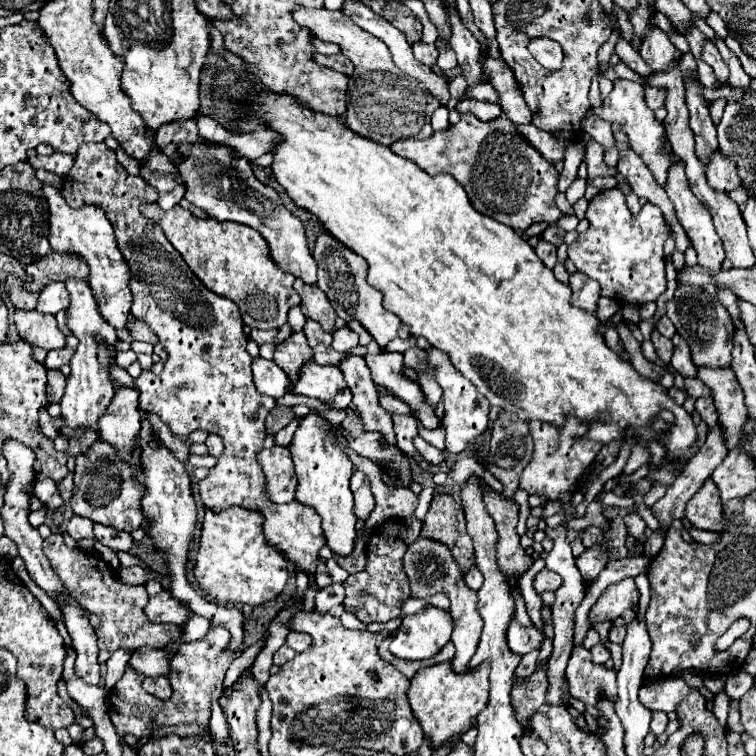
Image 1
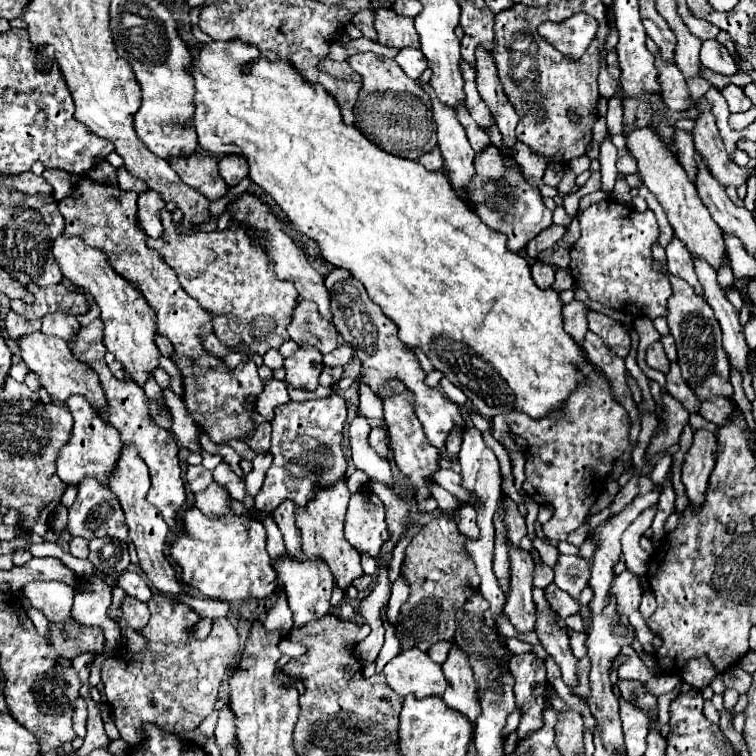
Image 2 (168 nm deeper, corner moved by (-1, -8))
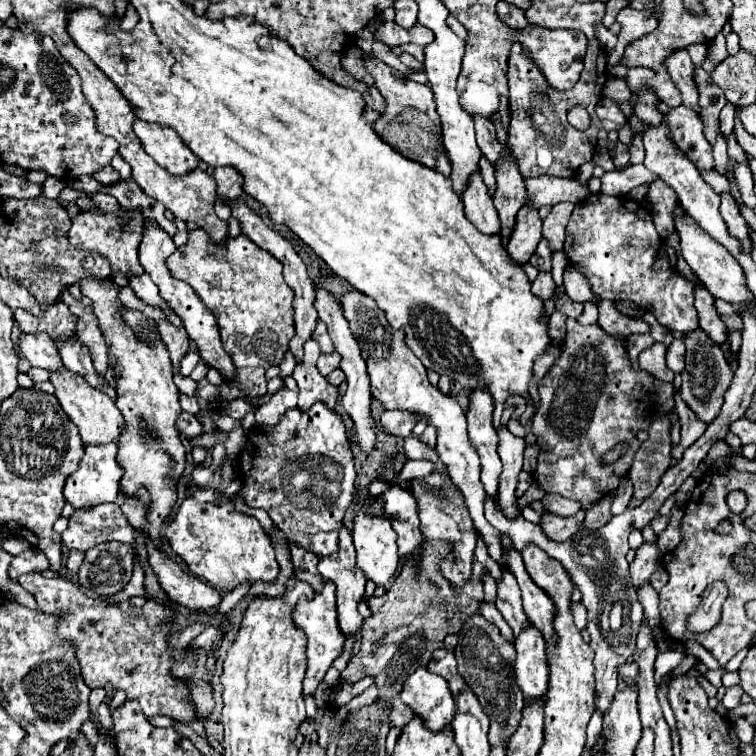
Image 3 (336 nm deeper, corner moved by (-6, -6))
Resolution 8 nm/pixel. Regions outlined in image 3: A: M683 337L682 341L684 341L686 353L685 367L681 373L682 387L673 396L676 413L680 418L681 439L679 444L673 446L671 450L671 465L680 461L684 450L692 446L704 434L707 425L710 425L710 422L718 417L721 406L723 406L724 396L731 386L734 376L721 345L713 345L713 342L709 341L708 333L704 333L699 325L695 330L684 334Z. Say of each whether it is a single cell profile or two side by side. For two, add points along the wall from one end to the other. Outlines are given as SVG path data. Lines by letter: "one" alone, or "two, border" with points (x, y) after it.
A: two, border (679, 391), (683, 401), (706, 425)

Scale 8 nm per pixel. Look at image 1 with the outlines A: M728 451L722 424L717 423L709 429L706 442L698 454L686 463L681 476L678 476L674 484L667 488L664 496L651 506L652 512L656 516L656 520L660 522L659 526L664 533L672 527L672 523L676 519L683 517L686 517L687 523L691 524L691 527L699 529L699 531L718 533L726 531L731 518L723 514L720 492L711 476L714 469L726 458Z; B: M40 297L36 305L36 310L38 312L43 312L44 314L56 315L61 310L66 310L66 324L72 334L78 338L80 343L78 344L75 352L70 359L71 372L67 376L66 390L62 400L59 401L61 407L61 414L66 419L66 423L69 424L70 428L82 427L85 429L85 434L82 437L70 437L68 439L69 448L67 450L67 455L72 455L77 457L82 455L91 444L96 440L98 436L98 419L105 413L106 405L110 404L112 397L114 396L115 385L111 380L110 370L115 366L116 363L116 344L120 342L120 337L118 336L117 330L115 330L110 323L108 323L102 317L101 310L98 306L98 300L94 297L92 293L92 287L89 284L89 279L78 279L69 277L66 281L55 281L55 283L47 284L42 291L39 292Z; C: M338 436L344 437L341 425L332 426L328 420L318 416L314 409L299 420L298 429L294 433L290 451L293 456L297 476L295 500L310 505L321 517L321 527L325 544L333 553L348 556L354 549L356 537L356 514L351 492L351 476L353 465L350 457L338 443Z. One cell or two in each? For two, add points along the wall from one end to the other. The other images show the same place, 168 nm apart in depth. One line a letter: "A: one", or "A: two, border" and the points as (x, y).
A: two, border (710, 477), (705, 480), (685, 503), (684, 516)
B: two, border (63, 281), (69, 299), (66, 310)
C: one

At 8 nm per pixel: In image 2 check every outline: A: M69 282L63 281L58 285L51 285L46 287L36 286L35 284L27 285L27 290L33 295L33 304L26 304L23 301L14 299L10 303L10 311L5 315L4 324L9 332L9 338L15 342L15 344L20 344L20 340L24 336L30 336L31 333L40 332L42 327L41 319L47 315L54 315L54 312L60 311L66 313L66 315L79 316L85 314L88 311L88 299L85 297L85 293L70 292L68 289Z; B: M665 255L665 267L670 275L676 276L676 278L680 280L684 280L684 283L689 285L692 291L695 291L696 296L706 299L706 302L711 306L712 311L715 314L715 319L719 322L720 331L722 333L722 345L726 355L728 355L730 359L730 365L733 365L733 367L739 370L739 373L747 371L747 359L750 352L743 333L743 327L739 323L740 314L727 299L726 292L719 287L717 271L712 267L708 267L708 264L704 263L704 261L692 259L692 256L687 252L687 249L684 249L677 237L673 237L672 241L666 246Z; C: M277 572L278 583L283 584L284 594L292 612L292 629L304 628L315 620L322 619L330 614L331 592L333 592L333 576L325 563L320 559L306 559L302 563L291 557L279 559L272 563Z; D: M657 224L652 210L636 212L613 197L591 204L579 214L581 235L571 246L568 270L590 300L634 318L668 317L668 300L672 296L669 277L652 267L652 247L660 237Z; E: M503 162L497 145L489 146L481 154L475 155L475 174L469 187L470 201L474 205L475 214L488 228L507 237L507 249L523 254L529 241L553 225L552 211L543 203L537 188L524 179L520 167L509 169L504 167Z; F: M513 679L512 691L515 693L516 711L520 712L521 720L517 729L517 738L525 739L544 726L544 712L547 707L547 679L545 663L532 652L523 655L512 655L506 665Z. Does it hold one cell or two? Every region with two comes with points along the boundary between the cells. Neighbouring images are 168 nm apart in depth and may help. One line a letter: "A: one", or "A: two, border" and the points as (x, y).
A: two, border (11, 309), (30, 320), (37, 318), (40, 320)
B: two, border (694, 259), (694, 272), (706, 298)
C: one
D: one
E: one
F: one

